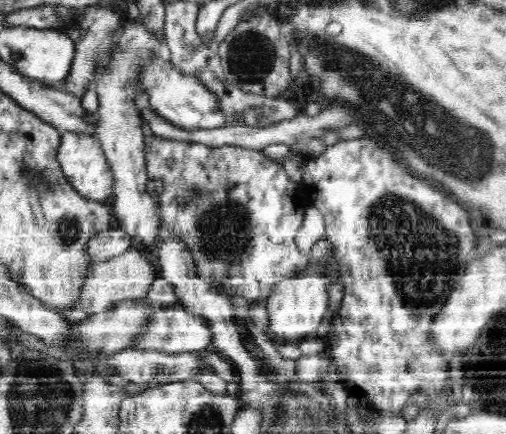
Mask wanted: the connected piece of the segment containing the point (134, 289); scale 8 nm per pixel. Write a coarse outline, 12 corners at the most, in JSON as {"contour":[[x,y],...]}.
{"contour":[[137,246],[91,263],[78,293],[92,314],[138,303],[159,274]]}

